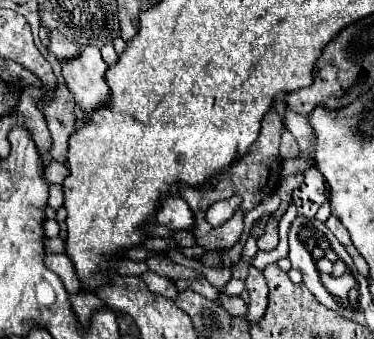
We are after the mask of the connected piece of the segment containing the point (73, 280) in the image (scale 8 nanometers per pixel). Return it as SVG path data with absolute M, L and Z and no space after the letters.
M47 253L45 255L45 265L55 271L57 275L61 275L65 287L69 293L79 293L83 289L83 283L81 279L77 279L77 273L75 273L75 267L73 267L73 261L69 261L67 255L57 255L57 253Z

